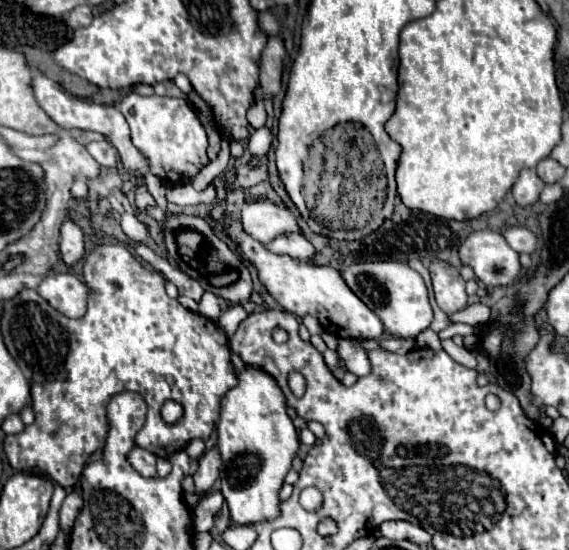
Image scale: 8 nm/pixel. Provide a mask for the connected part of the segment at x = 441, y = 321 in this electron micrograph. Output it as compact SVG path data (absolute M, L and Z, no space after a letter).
M433 301L433 323L431 323L431 329L435 331L435 333L439 333L439 331L443 331L447 325L449 325L449 319L447 319L447 315L441 311L441 309L437 309L437 305L435 305L435 301Z

